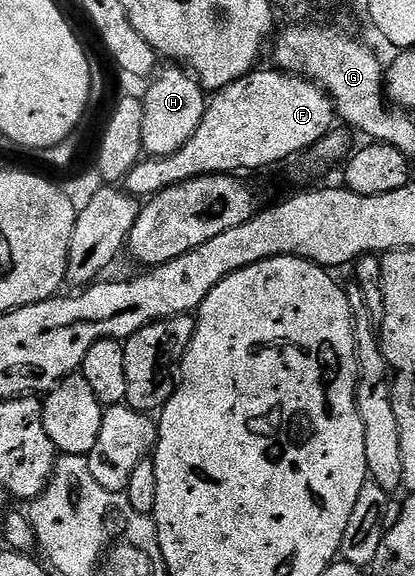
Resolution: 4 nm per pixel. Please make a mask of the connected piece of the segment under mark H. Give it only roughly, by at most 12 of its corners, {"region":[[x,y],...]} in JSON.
{"region":[[187,69],[147,83],[144,154],[178,152],[202,124],[204,87]]}

